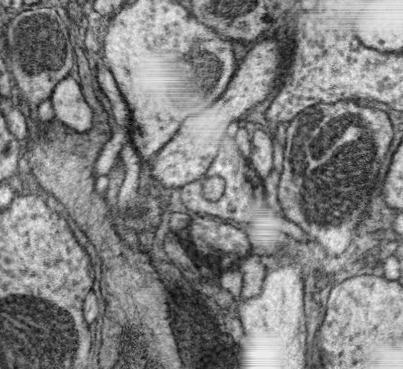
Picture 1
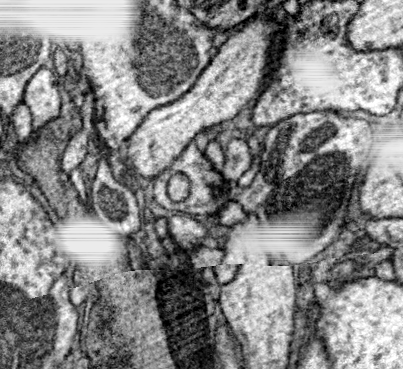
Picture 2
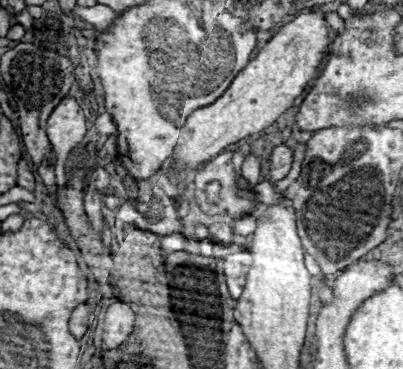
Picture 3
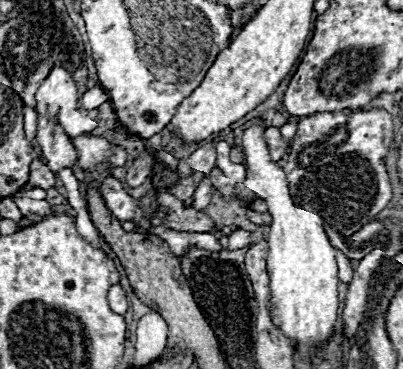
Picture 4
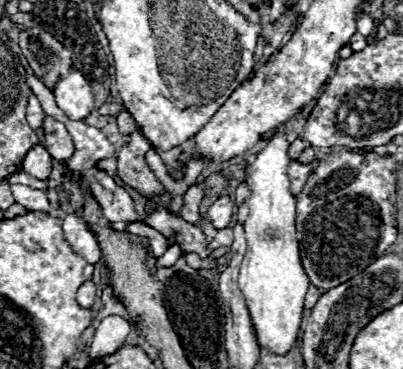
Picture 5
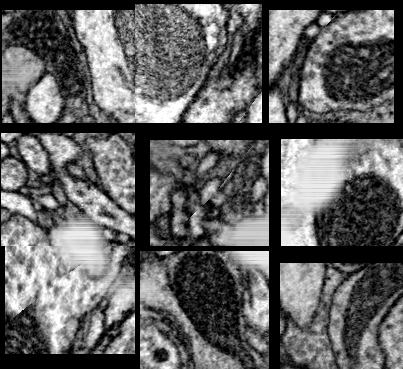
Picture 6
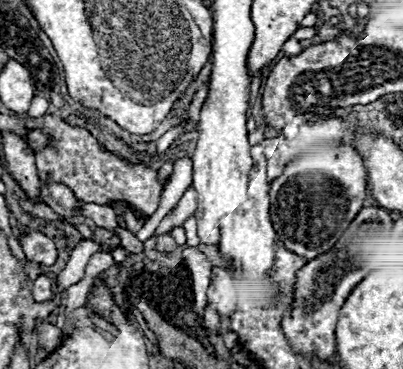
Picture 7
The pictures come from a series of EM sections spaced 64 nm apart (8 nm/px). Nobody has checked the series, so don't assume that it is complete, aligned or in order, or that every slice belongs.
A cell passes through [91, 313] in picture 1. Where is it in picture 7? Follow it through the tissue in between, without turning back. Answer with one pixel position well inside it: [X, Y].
[43, 291]

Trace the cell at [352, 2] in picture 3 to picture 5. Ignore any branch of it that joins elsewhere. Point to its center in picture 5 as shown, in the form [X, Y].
[365, 25]

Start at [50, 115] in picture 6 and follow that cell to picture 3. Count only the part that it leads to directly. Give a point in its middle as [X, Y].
[67, 128]

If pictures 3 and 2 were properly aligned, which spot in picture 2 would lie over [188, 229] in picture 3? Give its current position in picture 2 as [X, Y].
[153, 223]

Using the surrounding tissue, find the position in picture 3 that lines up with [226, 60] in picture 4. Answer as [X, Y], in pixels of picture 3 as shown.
[248, 71]

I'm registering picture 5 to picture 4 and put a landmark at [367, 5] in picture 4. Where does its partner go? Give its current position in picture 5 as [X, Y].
[387, 59]

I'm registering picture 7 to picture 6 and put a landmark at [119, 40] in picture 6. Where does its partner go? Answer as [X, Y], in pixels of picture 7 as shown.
[91, 29]

